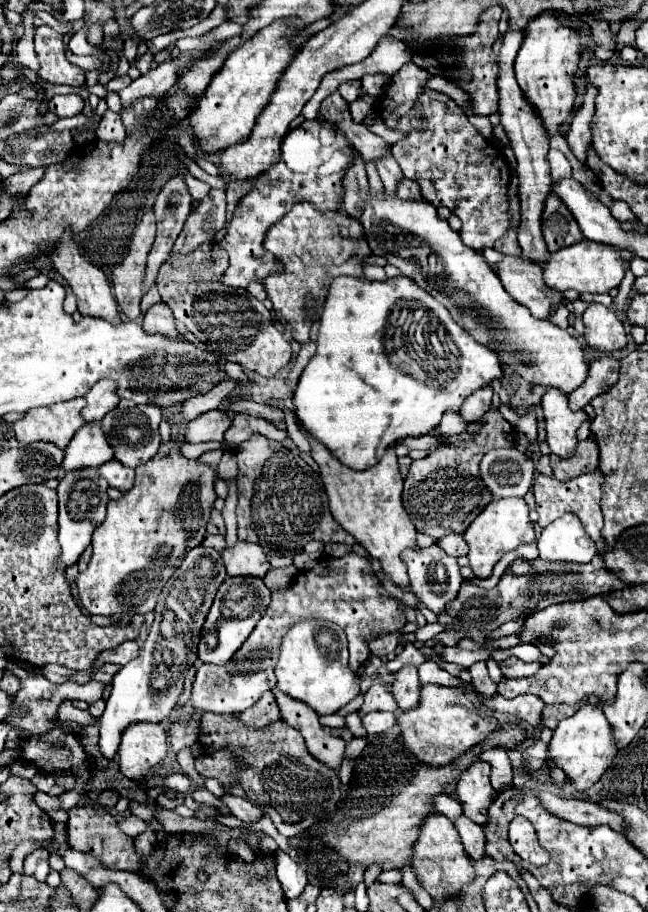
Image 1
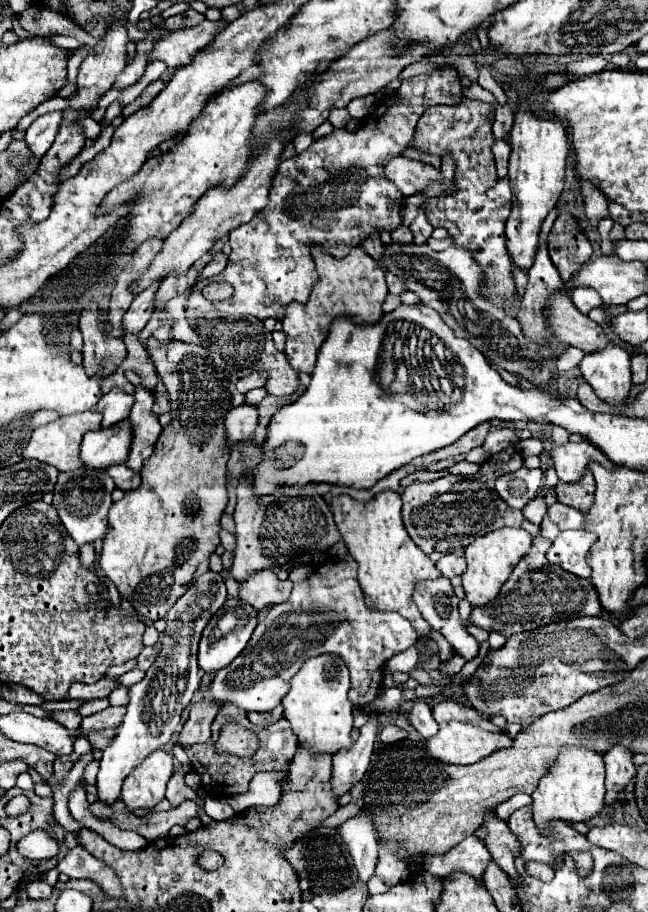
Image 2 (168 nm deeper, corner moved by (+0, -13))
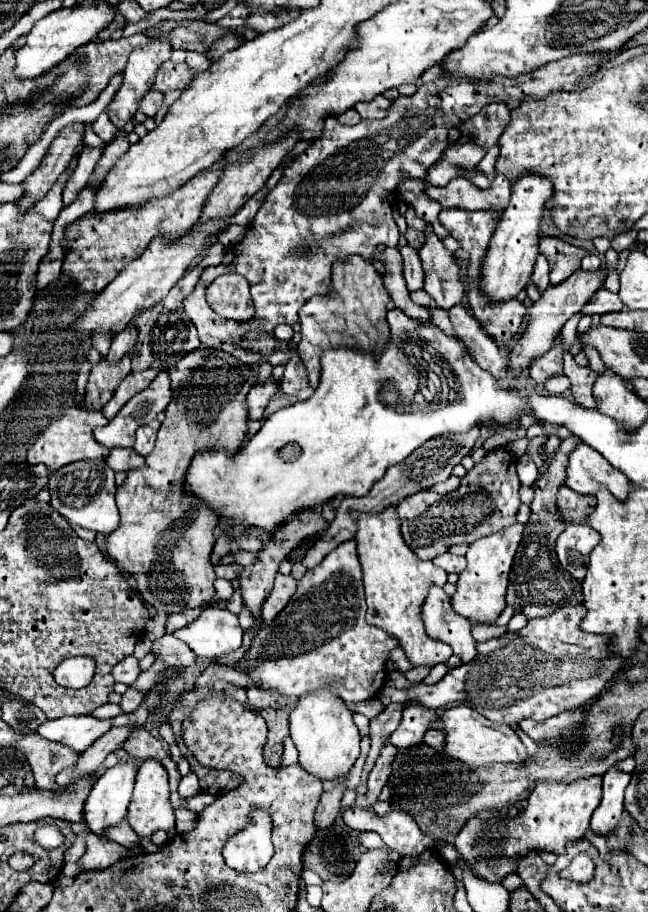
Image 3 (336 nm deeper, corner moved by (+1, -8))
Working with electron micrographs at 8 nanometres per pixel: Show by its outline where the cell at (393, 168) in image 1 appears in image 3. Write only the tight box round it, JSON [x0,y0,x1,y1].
[400,246,424,292]

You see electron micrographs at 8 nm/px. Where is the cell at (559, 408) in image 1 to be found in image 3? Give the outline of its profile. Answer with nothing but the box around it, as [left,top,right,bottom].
[566,444,632,502]

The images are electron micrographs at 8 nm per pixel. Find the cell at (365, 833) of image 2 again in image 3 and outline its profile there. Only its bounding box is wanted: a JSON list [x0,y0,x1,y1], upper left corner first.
[364,740,398,808]

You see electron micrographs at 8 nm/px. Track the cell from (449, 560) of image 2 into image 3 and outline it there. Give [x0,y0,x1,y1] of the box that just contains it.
[432,552,466,574]

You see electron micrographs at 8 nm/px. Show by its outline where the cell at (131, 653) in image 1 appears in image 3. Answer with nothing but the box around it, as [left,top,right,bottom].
[152,634,198,670]

